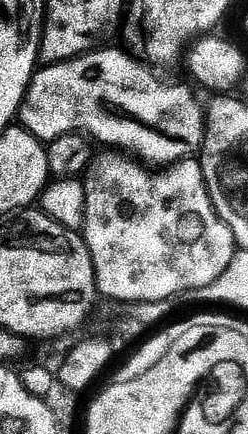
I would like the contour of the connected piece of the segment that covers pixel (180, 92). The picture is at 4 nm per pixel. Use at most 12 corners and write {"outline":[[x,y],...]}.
{"outline":[[124,50],[39,68],[21,128],[91,133],[154,167],[193,158],[204,109]]}

